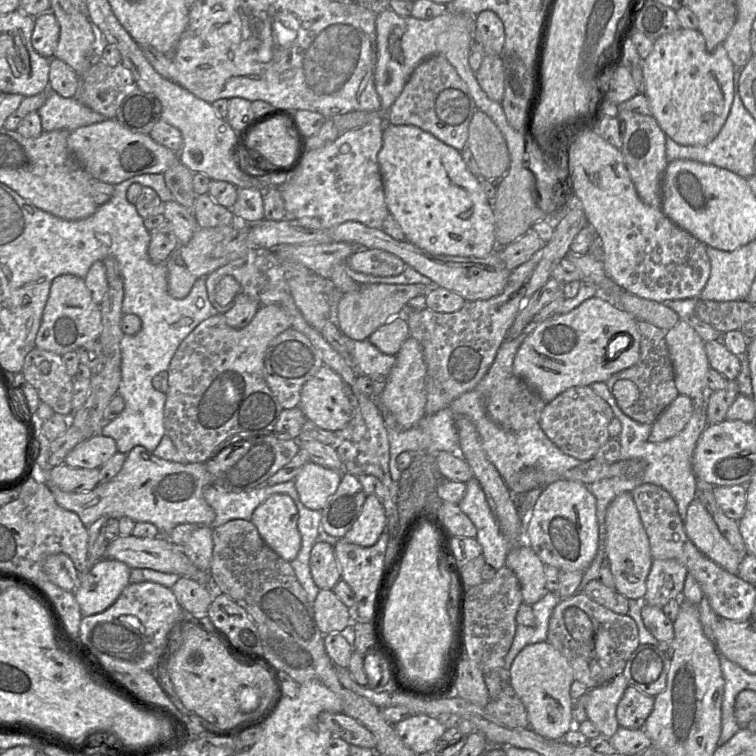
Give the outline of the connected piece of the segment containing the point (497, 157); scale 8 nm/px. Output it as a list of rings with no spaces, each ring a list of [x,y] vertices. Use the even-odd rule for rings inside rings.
[[[476,110],[472,116],[466,147],[472,152],[482,177],[505,178],[510,168],[505,137],[492,119],[481,110]]]

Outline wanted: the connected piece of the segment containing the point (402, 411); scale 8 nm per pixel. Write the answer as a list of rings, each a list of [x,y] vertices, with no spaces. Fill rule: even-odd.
[[[409,336],[403,343],[385,388],[376,401],[395,418],[402,429],[413,427],[426,415],[426,364],[422,347],[416,339]]]

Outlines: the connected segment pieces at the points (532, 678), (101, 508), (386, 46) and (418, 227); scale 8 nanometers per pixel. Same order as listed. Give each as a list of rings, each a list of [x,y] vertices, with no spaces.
[[[548,641],[524,647],[510,669],[510,685],[526,707],[530,728],[538,735],[558,741],[575,727],[572,718],[573,700],[570,688],[574,670],[566,657]]]
[[[135,446],[126,454],[119,473],[104,484],[98,484],[85,493],[67,493],[50,486],[57,504],[76,513],[88,529],[100,517],[120,519],[128,517],[134,522],[154,524],[159,535],[168,537],[179,524],[209,525],[215,519],[214,510],[204,499],[203,491],[212,484],[205,463],[177,463],[156,457],[143,446]]]
[[[377,7],[377,62],[374,82],[381,101],[380,110],[385,114],[401,94],[414,69],[428,57],[437,54],[437,36],[447,29],[452,14],[452,11],[447,10],[435,18],[422,20],[411,15],[402,17],[388,7]]]
[[[388,123],[383,129],[383,142],[377,159],[383,181],[384,195],[388,211],[400,225],[407,241],[434,255],[485,258],[495,251],[497,244],[495,238],[495,217],[492,205],[482,189],[479,179],[467,168],[462,158],[461,151],[443,143],[429,132],[418,128],[417,126],[394,125]]]

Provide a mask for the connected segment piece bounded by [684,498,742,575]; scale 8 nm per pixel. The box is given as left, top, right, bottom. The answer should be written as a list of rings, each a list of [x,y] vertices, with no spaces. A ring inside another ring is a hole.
[[[697,498],[688,506],[684,529],[703,555],[729,573],[738,574],[742,557],[721,534],[712,516]]]

